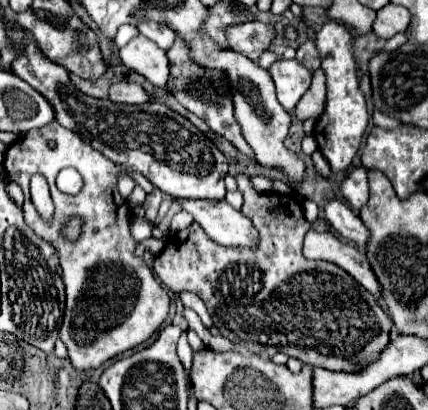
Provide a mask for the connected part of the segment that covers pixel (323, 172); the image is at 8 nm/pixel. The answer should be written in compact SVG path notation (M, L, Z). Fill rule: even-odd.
M316 150L314 154L312 154L312 162L314 162L314 168L316 168L316 172L322 176L322 178L330 178L330 166L328 166L328 162L326 162L326 158Z

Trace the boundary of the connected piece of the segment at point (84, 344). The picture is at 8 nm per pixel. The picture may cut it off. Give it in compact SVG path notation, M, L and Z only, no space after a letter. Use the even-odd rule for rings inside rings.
M50 122L42 128L36 130L28 130L26 134L22 134L8 150L6 150L6 160L4 160L4 174L16 182L22 192L24 192L24 222L46 242L50 242L58 254L60 266L62 266L62 280L66 286L66 312L64 312L64 324L60 328L60 340L66 344L68 348L68 358L72 362L74 368L78 370L90 370L90 368L98 368L102 366L106 360L146 342L164 322L164 318L168 316L170 310L170 296L166 292L166 288L154 278L154 272L146 266L146 262L142 258L138 258L134 254L138 242L132 238L130 234L130 224L132 224L132 210L128 208L128 204L120 198L116 182L120 176L130 176L130 170L114 164L112 160L108 160L104 154L100 154L98 150L94 150L88 142L84 142L78 134L74 134L72 130L60 126L58 122ZM54 140L56 148L50 148L48 142ZM62 168L76 168L82 176L82 190L74 196L70 194L62 194L56 188L56 176ZM32 174L42 174L46 176L48 184L50 184L50 194L52 194L52 202L54 202L54 216L50 222L46 222L34 208L32 200L30 200L30 192L28 192L28 182ZM68 214L80 214L84 218L84 236L80 236L76 242L64 242L64 238L60 238L60 226L64 224L64 218L68 218Z

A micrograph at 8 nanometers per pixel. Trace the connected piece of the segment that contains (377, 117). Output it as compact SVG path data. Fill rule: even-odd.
M374 108L374 124L376 126L382 126L382 128L396 128L396 126L402 126L402 122L390 118L390 116L384 116L378 108Z

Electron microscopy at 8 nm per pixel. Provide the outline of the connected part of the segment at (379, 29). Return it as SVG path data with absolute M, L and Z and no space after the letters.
M388 4L378 10L378 18L374 20L374 32L378 38L392 38L398 32L406 32L410 24L410 12L404 6Z

